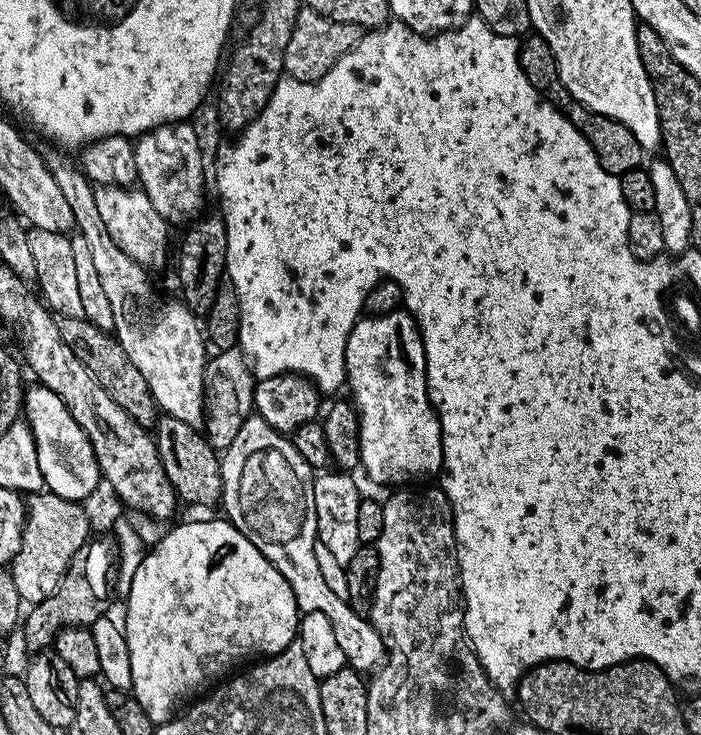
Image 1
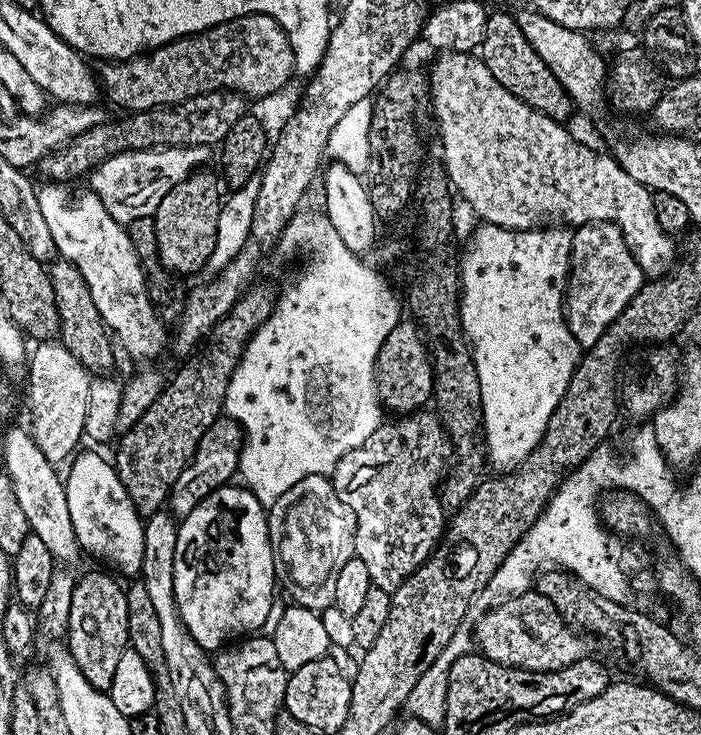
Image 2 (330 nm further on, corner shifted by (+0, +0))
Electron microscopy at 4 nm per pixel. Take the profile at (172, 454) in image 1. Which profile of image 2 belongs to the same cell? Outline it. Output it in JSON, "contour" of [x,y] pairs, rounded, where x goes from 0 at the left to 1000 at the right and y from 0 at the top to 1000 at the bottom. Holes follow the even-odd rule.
{"contour":[[[76,352],[67,369],[86,434],[86,467],[94,471],[94,476],[100,476],[100,482],[106,482],[106,487],[111,487],[111,493],[117,493],[127,507],[147,507],[147,501],[160,495],[163,463],[148,444],[148,434],[140,427],[140,416],[134,416],[134,405],[128,405],[128,389],[123,389],[123,381],[98,354]]]}

